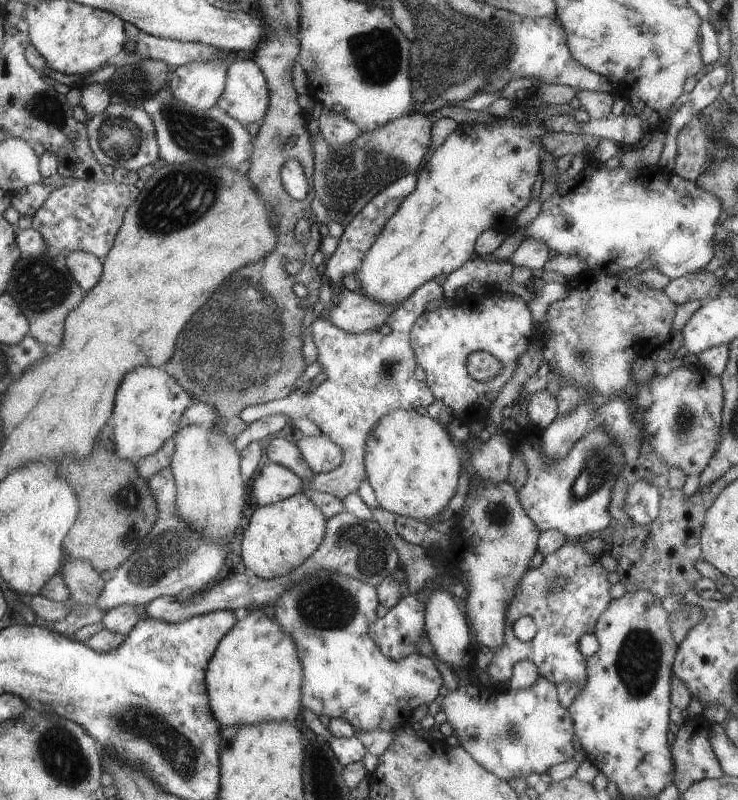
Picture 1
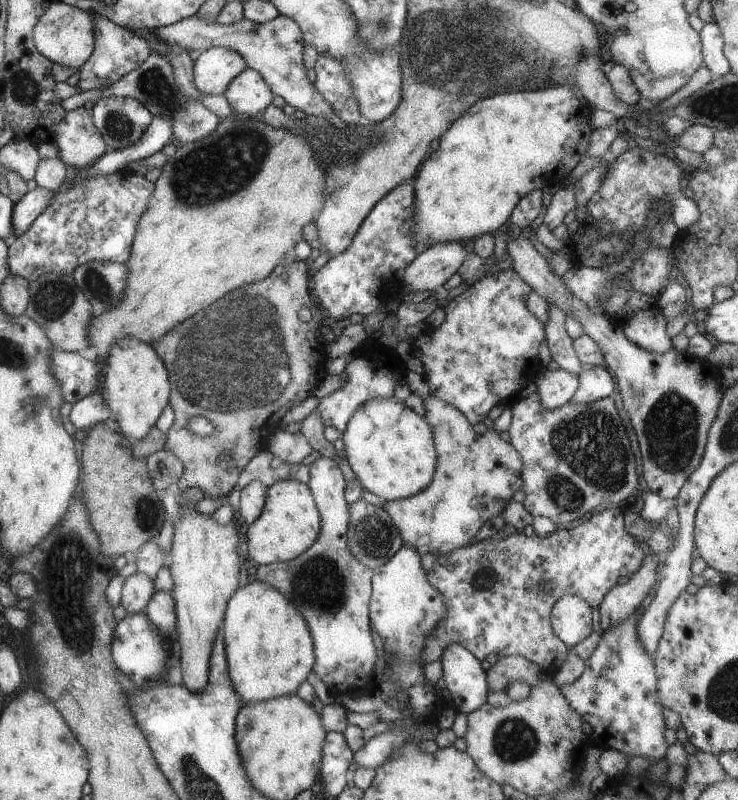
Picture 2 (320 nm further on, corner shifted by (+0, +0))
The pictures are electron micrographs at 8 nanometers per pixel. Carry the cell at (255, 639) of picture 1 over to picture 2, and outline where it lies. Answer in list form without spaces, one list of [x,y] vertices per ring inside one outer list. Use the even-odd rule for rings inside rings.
[[[257,579],[239,588],[227,602],[221,627],[227,662],[227,676],[240,706],[279,696],[296,694],[314,664],[312,640],[299,612]]]

